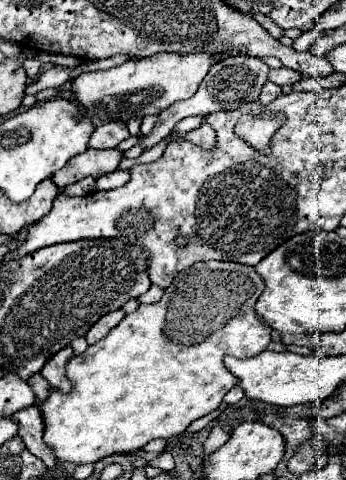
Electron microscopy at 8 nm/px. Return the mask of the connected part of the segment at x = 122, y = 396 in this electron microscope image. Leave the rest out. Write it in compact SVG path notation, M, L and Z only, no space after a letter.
M195 262L191 268L183 270L179 276L175 276L173 284L165 290L163 298L157 304L151 306L139 306L135 312L127 314L121 324L117 324L103 340L99 340L97 344L89 346L85 350L85 354L81 356L73 356L71 362L67 364L67 378L75 384L73 390L69 394L61 394L51 390L49 398L39 406L43 412L43 420L45 420L45 444L49 444L53 448L53 452L57 454L57 458L61 462L71 462L71 464L91 464L97 462L105 456L111 454L121 454L121 452L131 452L131 450L139 450L143 448L147 442L155 440L155 438L171 438L171 436L179 436L181 432L187 430L187 426L197 420L207 416L209 412L217 410L223 402L223 396L239 384L239 378L233 376L225 366L223 366L223 358L229 356L255 356L261 354L267 344L271 342L271 328L265 324L265 320L261 320L255 314L255 302L261 296L265 284L263 278L255 272L253 266L247 264L239 264L239 262L211 262L211 270L207 262Z

